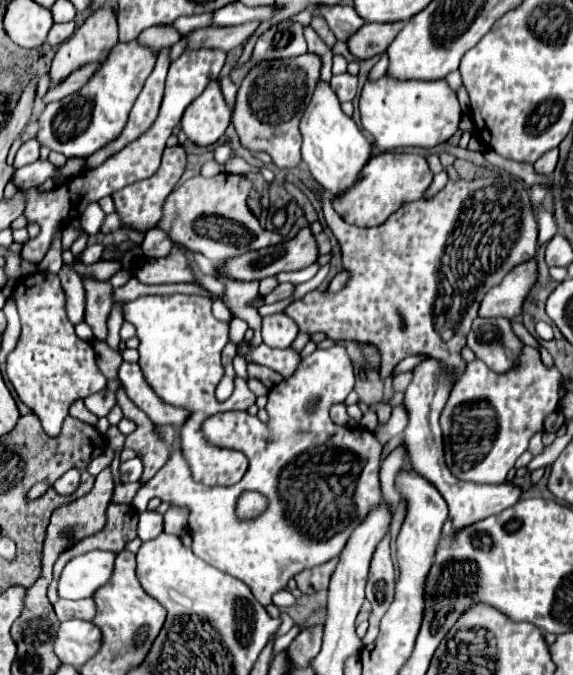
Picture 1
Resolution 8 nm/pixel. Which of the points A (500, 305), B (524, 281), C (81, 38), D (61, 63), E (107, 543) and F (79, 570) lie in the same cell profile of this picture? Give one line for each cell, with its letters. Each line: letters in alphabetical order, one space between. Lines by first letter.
A B
C D
E
F

